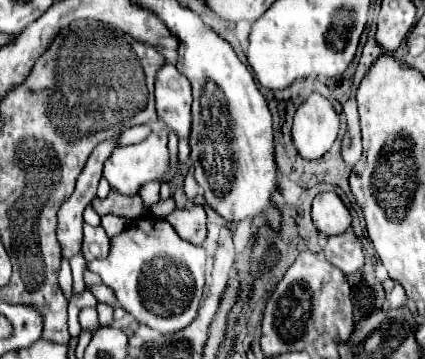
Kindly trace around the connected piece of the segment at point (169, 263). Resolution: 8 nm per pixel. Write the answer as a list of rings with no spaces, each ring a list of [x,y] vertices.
[[[139,217],[131,225],[127,225],[125,231],[121,231],[111,239],[109,257],[87,263],[87,269],[97,273],[103,279],[103,283],[115,291],[117,301],[139,323],[149,325],[151,329],[157,329],[161,333],[173,333],[173,331],[181,331],[181,327],[187,327],[197,317],[205,287],[205,275],[207,275],[207,253],[203,247],[197,247],[181,239],[177,231],[171,227],[171,223],[167,223],[165,219]]]

